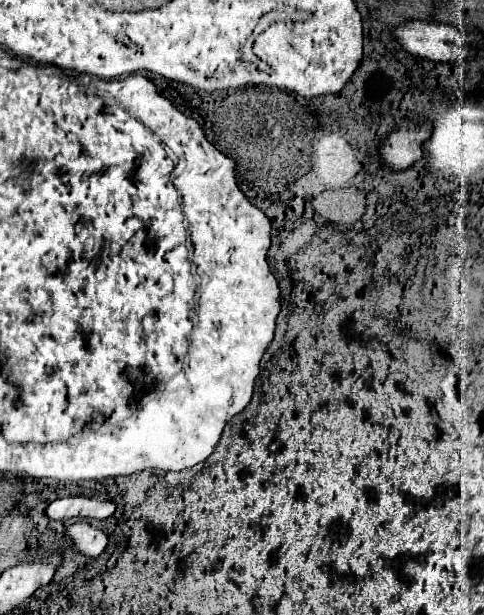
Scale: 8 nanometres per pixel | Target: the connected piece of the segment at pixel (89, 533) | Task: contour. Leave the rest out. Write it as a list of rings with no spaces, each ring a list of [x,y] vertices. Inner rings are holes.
[[[75,521],[67,527],[65,537],[69,543],[73,543],[83,555],[87,557],[97,557],[105,545],[107,545],[107,535],[105,531],[93,527],[87,521]]]

